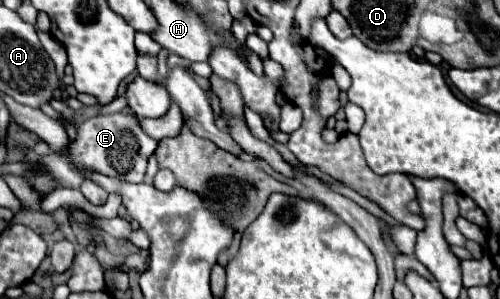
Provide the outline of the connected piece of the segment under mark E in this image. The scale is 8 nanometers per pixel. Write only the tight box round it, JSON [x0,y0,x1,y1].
[72,113,158,183]

